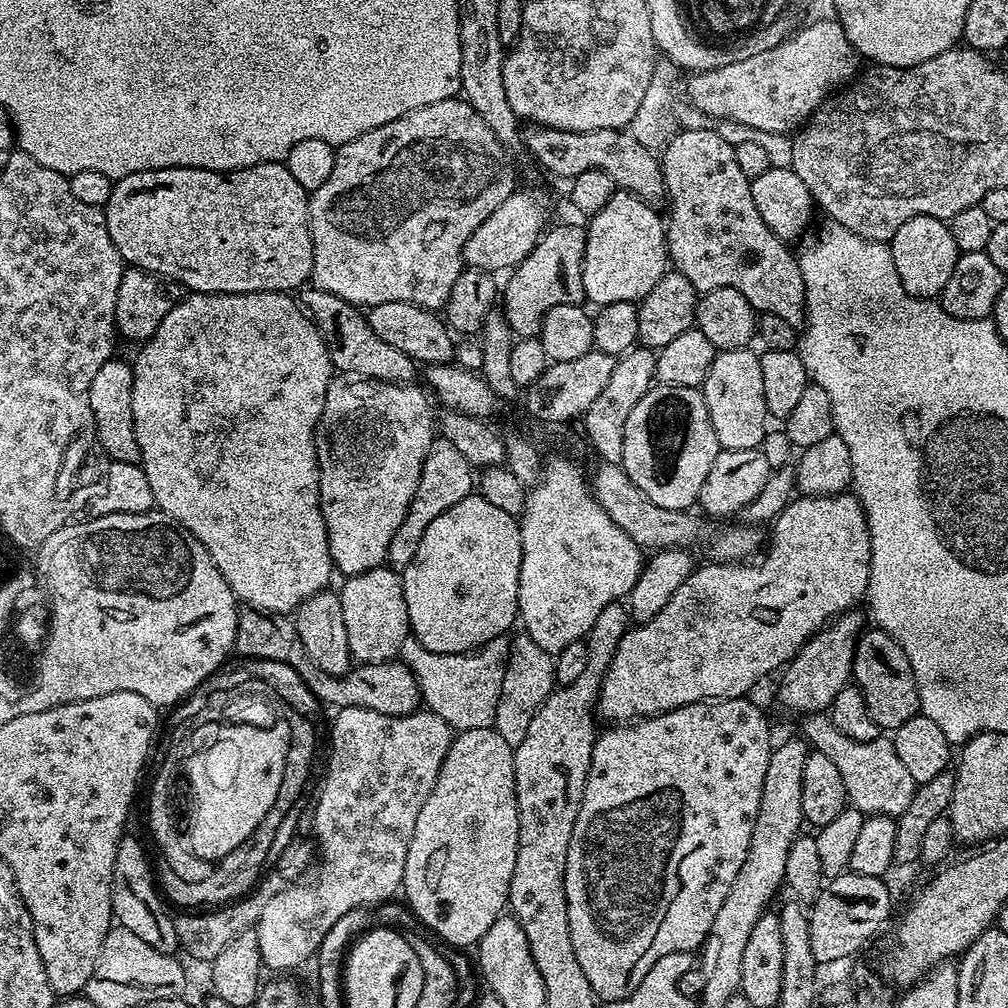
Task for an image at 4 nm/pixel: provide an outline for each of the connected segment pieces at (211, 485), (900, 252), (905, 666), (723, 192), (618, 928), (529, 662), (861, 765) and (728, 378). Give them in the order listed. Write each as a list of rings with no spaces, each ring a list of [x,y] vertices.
[[[192,292],[188,294],[185,300],[180,300],[177,304],[175,301],[169,307],[166,318],[162,318],[158,330],[154,330],[152,337],[143,341],[139,348],[140,353],[137,354],[136,360],[133,359],[131,361],[132,413],[134,414],[134,430],[136,431],[138,446],[140,447],[140,464],[144,469],[146,478],[150,478],[150,490],[154,490],[156,508],[163,512],[165,516],[175,520],[177,524],[181,524],[187,532],[194,534],[194,538],[198,538],[198,542],[202,542],[202,546],[206,546],[214,566],[218,566],[222,578],[226,578],[226,582],[232,587],[232,592],[236,595],[237,601],[244,603],[245,600],[248,603],[245,605],[249,609],[273,614],[288,614],[295,609],[300,601],[308,596],[313,596],[315,592],[327,589],[329,587],[328,579],[334,576],[334,565],[332,555],[328,549],[328,535],[326,534],[326,526],[322,518],[322,510],[320,509],[320,467],[316,461],[316,425],[320,423],[320,415],[326,406],[326,390],[332,385],[334,369],[332,359],[328,353],[328,347],[324,345],[320,329],[316,327],[311,315],[286,292]]]
[[[919,216],[910,218],[910,222],[902,222],[902,226],[898,226],[898,234],[894,234],[890,241],[890,255],[904,290],[911,296],[930,300],[939,297],[946,282],[950,282],[950,274],[954,274],[956,260],[962,254],[956,249],[954,234],[945,221]]]
[[[873,627],[872,632],[868,631],[861,631],[856,642],[851,679],[864,695],[872,721],[882,730],[895,730],[902,726],[902,722],[914,718],[920,712],[914,670],[910,666],[910,658],[906,658],[906,650],[902,650],[893,636],[877,627]]]
[[[708,128],[677,131],[663,149],[664,191],[668,204],[666,239],[671,263],[675,271],[690,278],[697,293],[703,294],[715,288],[733,288],[746,298],[746,302],[750,302],[757,313],[773,312],[797,330],[803,329],[806,313],[799,259],[794,252],[792,256],[788,249],[791,247],[778,239],[766,222],[762,222],[762,214],[758,214],[758,206],[754,206],[752,185],[734,158],[733,145],[719,131],[716,132]]]
[[[729,698],[713,700],[698,704],[687,704],[684,708],[675,708],[672,712],[662,712],[659,716],[646,716],[631,726],[624,726],[621,732],[608,732],[597,739],[592,747],[592,765],[588,771],[588,781],[584,787],[584,801],[578,810],[578,818],[574,822],[574,834],[570,838],[570,850],[566,854],[566,898],[568,899],[568,917],[570,918],[570,938],[574,942],[574,955],[578,958],[578,966],[582,966],[582,974],[586,974],[586,982],[590,982],[592,992],[597,1001],[625,999],[638,989],[650,968],[664,955],[675,952],[695,953],[703,945],[710,934],[710,926],[714,926],[714,914],[722,910],[722,902],[726,902],[726,894],[730,894],[730,886],[734,886],[734,878],[738,878],[738,870],[742,870],[742,862],[746,862],[746,854],[750,850],[750,838],[754,830],[754,822],[758,818],[758,806],[762,802],[762,782],[766,778],[766,762],[770,762],[770,754],[774,747],[774,739],[768,733],[768,720],[764,712],[756,704],[751,704],[748,698]]]
[[[526,634],[512,636],[508,645],[508,659],[504,662],[502,690],[496,707],[495,729],[506,738],[510,745],[517,745],[526,738],[526,726],[534,718],[534,714],[544,705],[544,699],[554,690],[554,656],[542,650],[538,642],[534,642]]]
[[[808,714],[803,717],[803,739],[815,751],[826,754],[842,774],[842,782],[848,791],[848,804],[865,814],[901,816],[914,798],[917,784],[906,766],[902,766],[891,739],[855,740],[846,735],[828,714]]]
[[[751,347],[730,350],[729,352],[717,351],[714,362],[708,371],[708,377],[704,379],[702,391],[706,410],[710,414],[710,422],[714,426],[714,434],[718,438],[721,449],[724,450],[750,450],[759,448],[764,441],[765,432],[770,428],[770,417],[766,406],[766,394],[762,386],[762,366],[760,356],[752,353]]]

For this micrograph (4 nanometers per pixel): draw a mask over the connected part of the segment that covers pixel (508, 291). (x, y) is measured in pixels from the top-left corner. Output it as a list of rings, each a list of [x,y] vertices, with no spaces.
[[[560,224],[557,228],[549,227],[541,235],[534,250],[516,265],[508,285],[502,288],[502,311],[513,333],[520,338],[539,337],[542,330],[544,314],[554,306],[561,304],[583,305],[584,283],[582,270],[584,269],[584,255],[586,254],[586,232],[576,224]]]

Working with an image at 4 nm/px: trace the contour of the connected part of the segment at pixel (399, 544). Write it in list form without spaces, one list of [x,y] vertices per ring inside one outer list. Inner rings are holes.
[[[443,438],[433,439],[424,459],[416,493],[402,518],[402,526],[398,526],[394,538],[390,538],[387,567],[393,570],[407,568],[418,550],[418,542],[422,538],[426,526],[430,526],[430,522],[434,522],[434,518],[438,518],[438,514],[450,510],[450,506],[462,502],[466,497],[473,495],[473,492],[474,469],[462,454],[462,450],[450,446],[450,442],[446,442]]]

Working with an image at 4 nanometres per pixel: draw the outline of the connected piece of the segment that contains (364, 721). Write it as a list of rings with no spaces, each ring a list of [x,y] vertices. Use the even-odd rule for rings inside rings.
[[[341,708],[335,713],[336,721],[332,724],[332,757],[328,760],[328,773],[324,776],[324,785],[320,788],[320,801],[316,804],[316,836],[315,843],[318,845],[318,860],[321,860],[320,869],[311,877],[310,904],[306,904],[306,914],[298,914],[298,922],[302,922],[302,928],[325,928],[330,930],[338,918],[342,918],[348,910],[364,905],[379,905],[385,901],[391,901],[396,896],[395,892],[401,891],[404,882],[404,867],[406,866],[406,850],[410,846],[410,838],[414,834],[414,822],[418,822],[418,810],[422,810],[422,802],[430,794],[434,782],[438,778],[438,770],[448,748],[452,744],[453,729],[448,727],[437,712],[431,710],[417,710],[408,716],[391,716],[390,714],[378,714],[374,710],[365,708]]]

